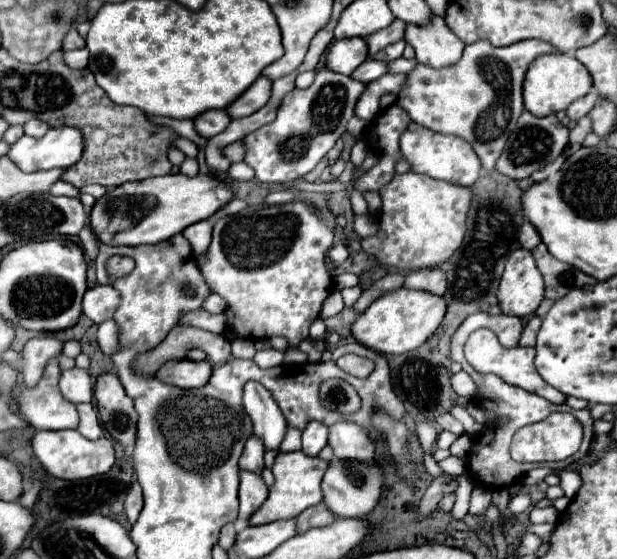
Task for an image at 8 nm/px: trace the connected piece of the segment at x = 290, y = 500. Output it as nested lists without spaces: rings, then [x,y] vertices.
[[[301,450],[299,452],[279,452],[273,464],[273,476],[275,484],[269,490],[269,498],[265,504],[251,516],[249,524],[269,524],[275,520],[291,520],[297,518],[305,508],[317,506],[323,502],[323,490],[321,490],[321,480],[323,474],[327,472],[329,462],[321,460],[319,456],[307,456]]]

